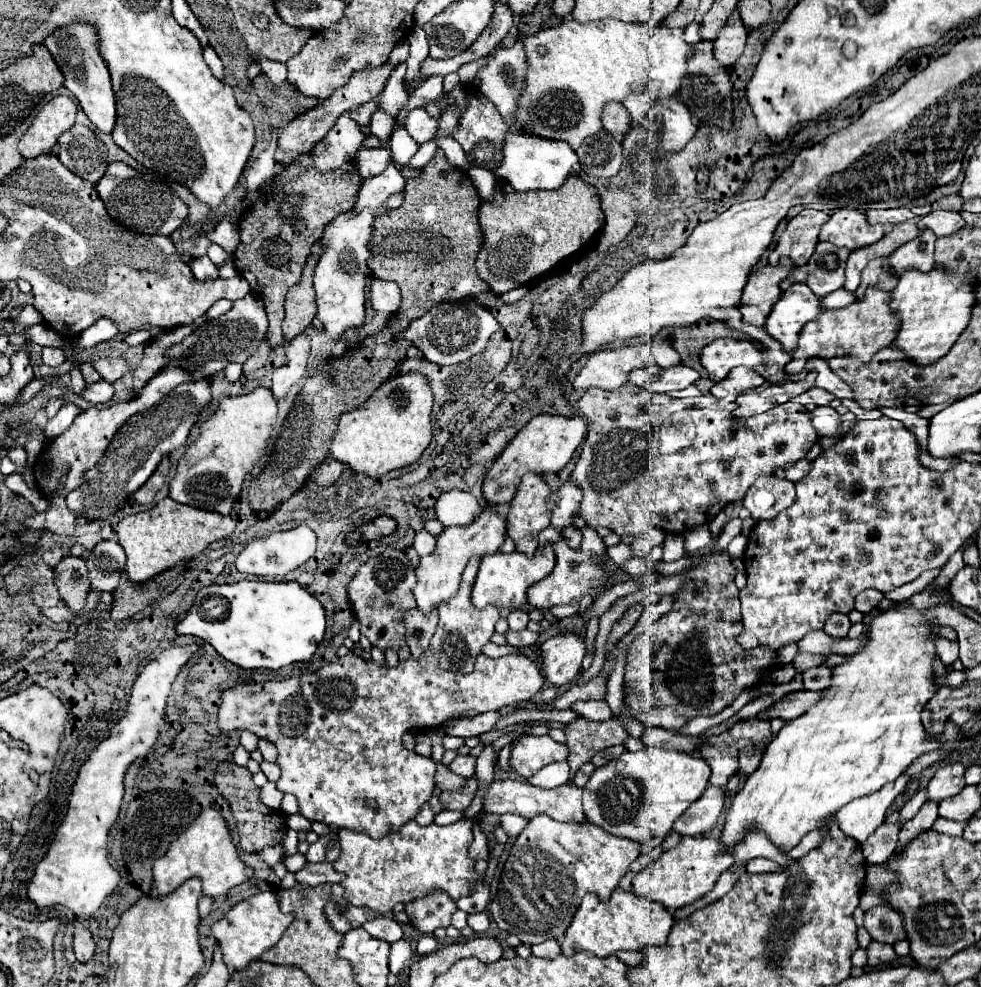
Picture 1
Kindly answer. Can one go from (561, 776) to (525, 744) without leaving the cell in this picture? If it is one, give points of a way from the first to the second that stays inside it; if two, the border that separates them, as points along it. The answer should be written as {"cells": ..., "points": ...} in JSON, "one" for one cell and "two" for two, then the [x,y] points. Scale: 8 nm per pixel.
{"cells":"two","points":[[527,781],[535,776],[536,773],[539,773],[540,769],[543,769],[546,765],[567,760]]}

